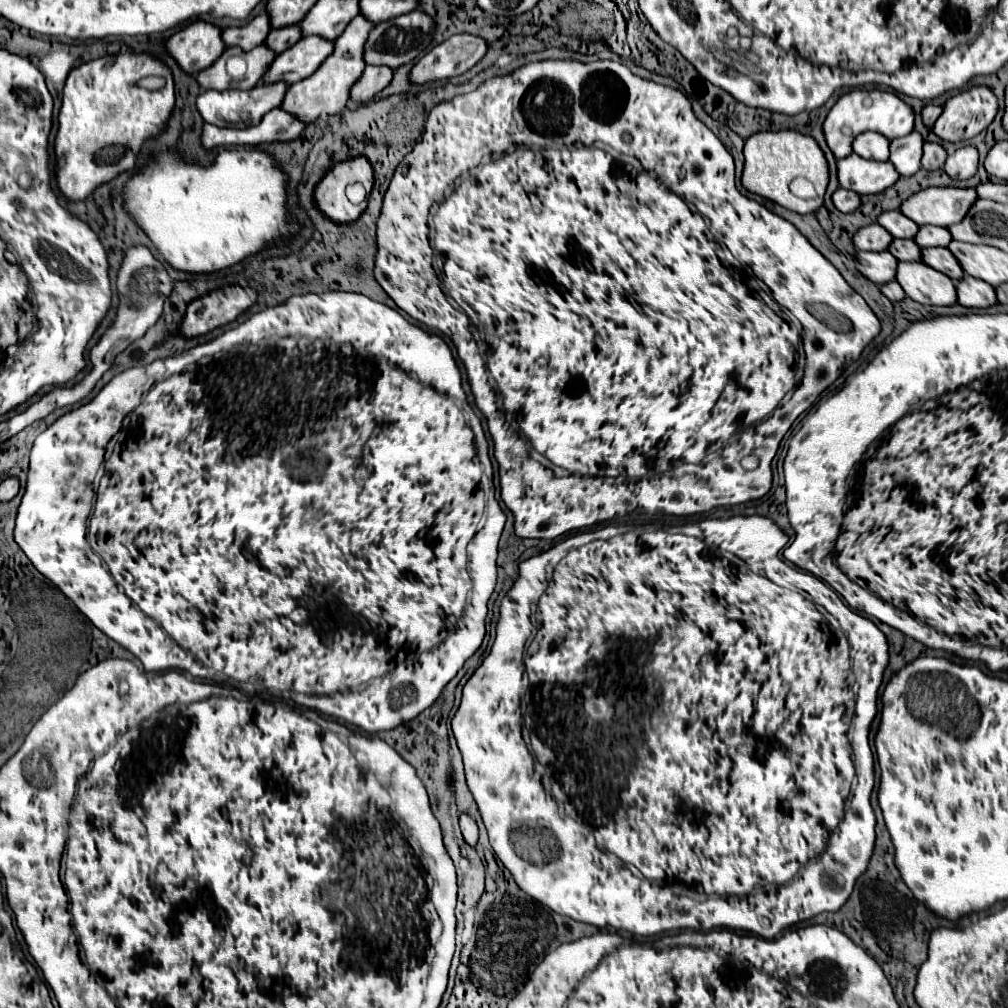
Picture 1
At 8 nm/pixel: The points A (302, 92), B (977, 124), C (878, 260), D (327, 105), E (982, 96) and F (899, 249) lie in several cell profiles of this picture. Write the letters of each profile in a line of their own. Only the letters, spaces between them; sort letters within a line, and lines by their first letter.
A D
B E
C
F

